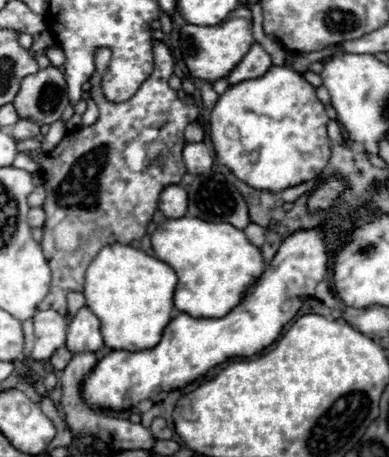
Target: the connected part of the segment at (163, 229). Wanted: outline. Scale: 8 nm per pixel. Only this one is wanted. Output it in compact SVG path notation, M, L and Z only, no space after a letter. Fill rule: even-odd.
M194 216L172 218L160 224L150 236L154 256L178 274L174 306L190 316L224 316L240 300L244 290L264 272L260 250L250 244L246 234L232 224L196 220Z

